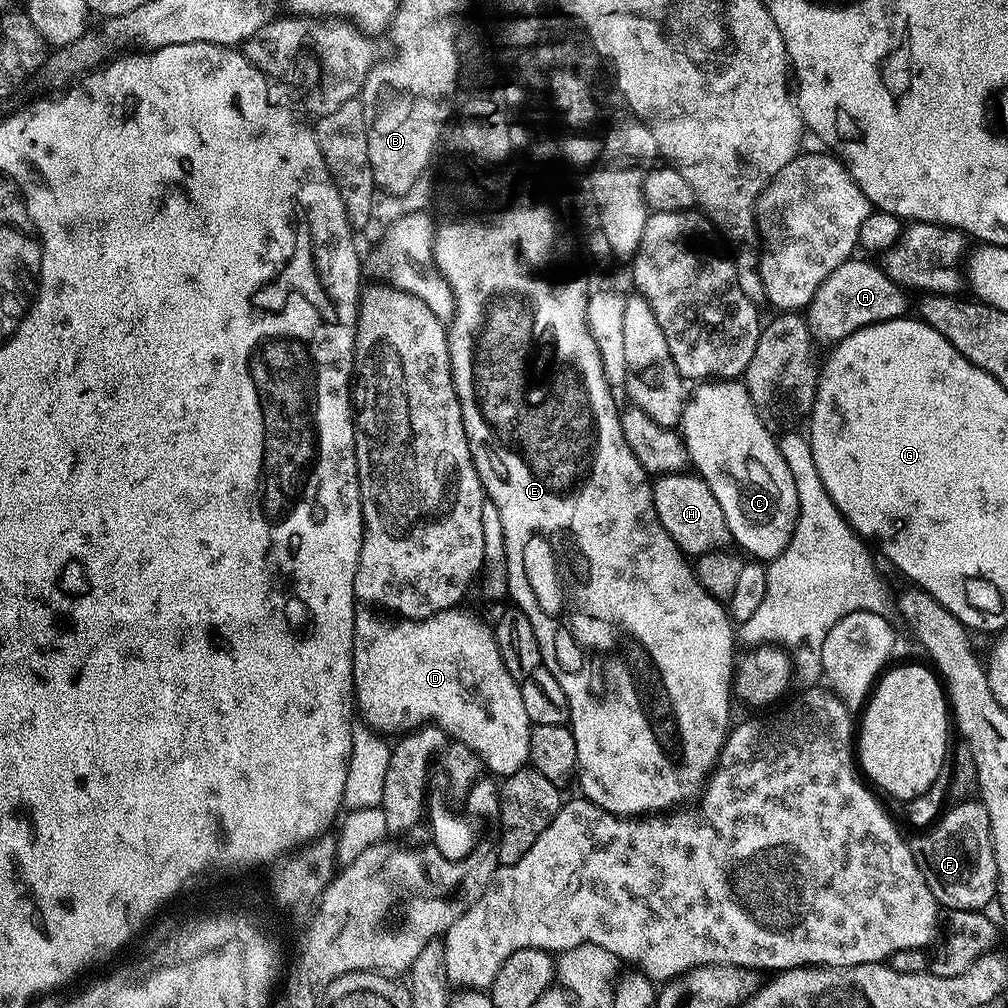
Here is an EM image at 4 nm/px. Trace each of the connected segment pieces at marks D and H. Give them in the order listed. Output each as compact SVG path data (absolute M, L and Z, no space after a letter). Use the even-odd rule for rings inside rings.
M368 606L361 607L354 618L354 704L359 719L361 716L367 727L388 738L421 726L438 727L455 743L470 746L487 771L489 768L497 778L503 778L529 763L530 734L534 725L522 703L520 684L502 662L495 631L462 609L457 606L425 620L405 620L381 614Z
M691 471L657 475L652 484L652 504L661 526L671 534L686 554L699 556L702 553L717 551L731 543L725 514L722 513L718 498L714 498L714 490L710 490L704 479Z

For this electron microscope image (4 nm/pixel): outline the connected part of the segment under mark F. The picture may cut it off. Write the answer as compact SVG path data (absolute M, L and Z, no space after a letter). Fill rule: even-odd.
M979 799L953 803L935 824L915 835L908 840L908 845L918 870L922 870L922 878L926 878L926 886L930 886L930 894L934 894L941 909L978 912L996 900L998 866L994 862L990 818Z

